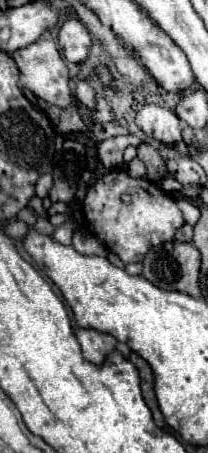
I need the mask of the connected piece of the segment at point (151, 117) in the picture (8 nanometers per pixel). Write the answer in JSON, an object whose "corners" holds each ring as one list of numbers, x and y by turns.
{"corners":[[146,104,144,108,140,108,136,116,136,124,144,134,152,136,154,140,166,146,174,146,182,142,180,120,170,108,162,108,158,104]]}

